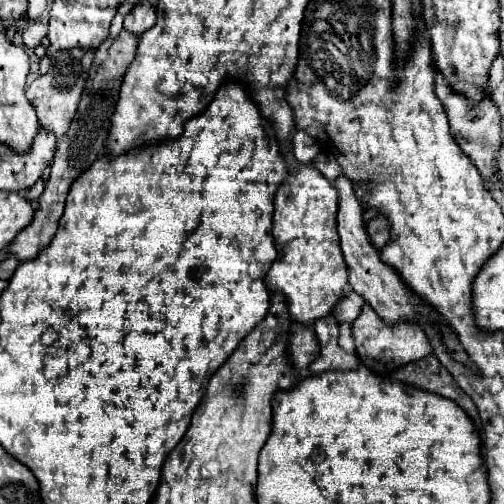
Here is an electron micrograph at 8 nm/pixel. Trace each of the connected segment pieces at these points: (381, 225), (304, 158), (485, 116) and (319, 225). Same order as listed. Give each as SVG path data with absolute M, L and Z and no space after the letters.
M375 217L371 219L367 225L365 225L365 231L373 243L375 249L381 249L385 243L387 243L387 237L389 237L389 225L383 217Z
M297 131L293 135L293 155L299 163L311 163L313 157L317 155L317 151L319 151L317 143L307 133Z
M439 73L435 75L435 93L439 95L439 99L443 101L443 105L447 109L447 117L449 117L451 133L453 133L455 141L459 143L463 153L473 161L473 165L479 169L479 173L485 179L491 177L491 173L495 173L495 169L493 169L495 167L495 153L501 143L501 123L499 123L497 105L493 105L489 97L485 97L475 107L467 105L463 101L463 97L455 97L455 93L451 93L451 89L447 89L447 85L443 85L443 77L439 77Z
M297 165L289 169L287 179L275 193L273 237L279 257L271 265L265 283L271 291L281 291L287 299L289 313L295 321L309 325L335 307L347 285L347 265L339 247L337 207L339 195L313 165Z

